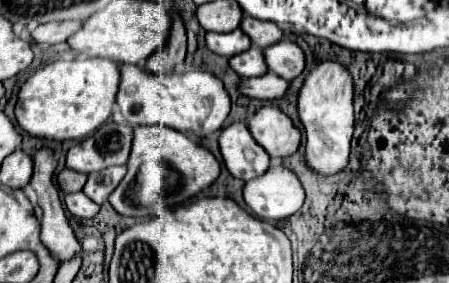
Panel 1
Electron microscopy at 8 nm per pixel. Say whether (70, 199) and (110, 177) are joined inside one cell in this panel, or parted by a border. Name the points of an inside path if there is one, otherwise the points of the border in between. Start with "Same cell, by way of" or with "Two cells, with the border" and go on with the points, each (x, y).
Two cells, with the border (82, 191), (86, 194), (86, 197), (90, 198), (90, 201), (96, 202), (100, 205)

